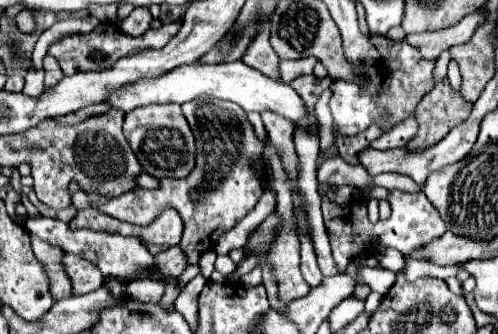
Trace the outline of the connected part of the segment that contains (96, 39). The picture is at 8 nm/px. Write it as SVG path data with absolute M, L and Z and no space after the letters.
M163 23L159 29L149 29L139 37L129 37L129 35L123 35L119 29L115 29L115 25L111 25L111 29L105 29L105 31L99 25L89 35L71 35L71 37L57 41L55 45L49 47L49 55L53 55L59 61L63 73L105 71L107 67L115 65L121 57L135 55L135 53L145 51L145 49L161 49L173 35L177 35L179 27L181 27L181 23Z

